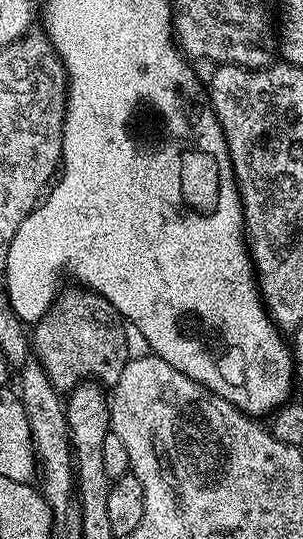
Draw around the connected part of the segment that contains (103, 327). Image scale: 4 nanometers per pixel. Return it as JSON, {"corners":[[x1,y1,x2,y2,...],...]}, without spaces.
{"corners":[[74,287,68,291,60,292,47,313,37,322,34,322,34,331,30,334,30,348,33,350,34,360,42,365,45,375,53,383,53,387,60,391,70,391,84,379,91,379,102,383,104,386,113,387,126,367,129,360,125,347,125,331,123,330,124,319,105,299,93,289,86,287]]}

